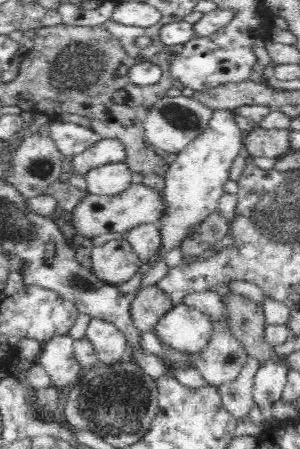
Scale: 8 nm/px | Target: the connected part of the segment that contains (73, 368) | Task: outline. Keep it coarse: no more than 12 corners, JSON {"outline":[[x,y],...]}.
{"outline":[[68,334],[43,344],[37,365],[59,390],[75,385],[81,365]]}

